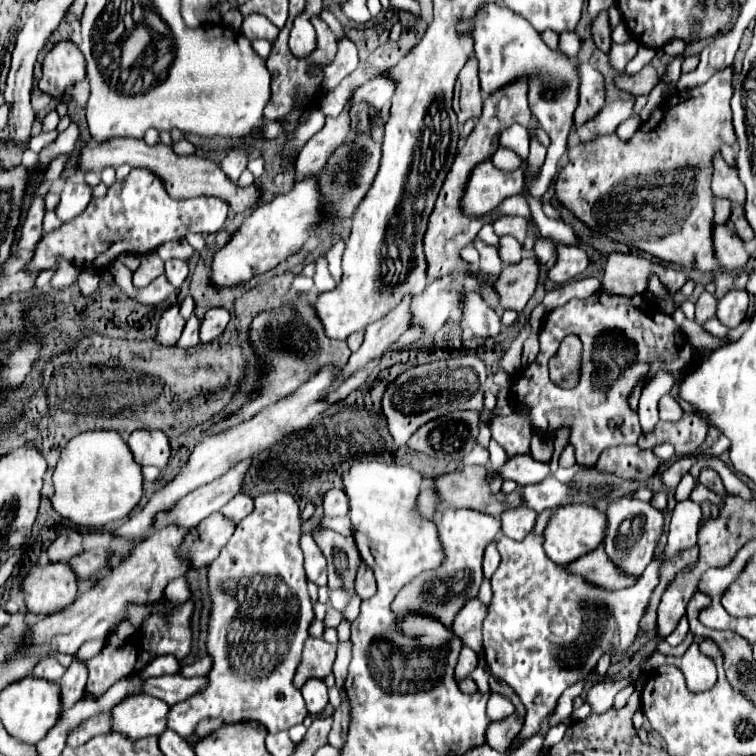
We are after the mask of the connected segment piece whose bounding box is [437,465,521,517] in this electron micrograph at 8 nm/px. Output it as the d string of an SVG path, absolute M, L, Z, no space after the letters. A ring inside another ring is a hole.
M471 465L469 469L455 471L437 479L437 491L451 507L469 507L493 517L499 517L505 509L521 505L521 493L493 493L485 481L487 467ZM461 497L461 499L457 499Z

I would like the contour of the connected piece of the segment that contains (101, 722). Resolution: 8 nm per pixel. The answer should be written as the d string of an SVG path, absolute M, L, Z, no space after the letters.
M101 713L95 717L89 717L87 721L83 721L79 727L75 727L69 735L67 745L69 747L77 747L83 745L85 741L89 741L95 735L103 735L111 731L111 713Z

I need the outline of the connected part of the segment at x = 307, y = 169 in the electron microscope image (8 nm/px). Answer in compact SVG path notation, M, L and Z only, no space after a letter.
M347 101L339 117L327 117L325 127L309 139L309 143L303 147L303 151L297 157L297 163L295 163L297 171L295 171L293 185L303 181L305 177L311 177L313 173L319 173L327 163L327 157L349 135L349 129L351 129L349 111L351 111L351 103Z

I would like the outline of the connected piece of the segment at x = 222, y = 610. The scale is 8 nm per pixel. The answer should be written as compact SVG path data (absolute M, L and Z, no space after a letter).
M275 491L275 493L265 493L255 497L255 509L251 515L247 515L235 529L235 533L231 535L231 539L227 541L227 545L221 549L221 555L209 565L207 569L207 591L211 597L211 611L209 611L209 635L207 635L207 653L213 659L213 667L207 675L207 687L197 691L195 695L187 697L185 701L177 703L171 707L169 713L169 729L173 727L181 737L189 737L195 731L195 725L201 719L207 717L221 717L225 725L231 723L239 723L239 721L259 721L261 725L267 727L269 733L279 733L279 731L287 731L297 723L303 723L305 715L307 715L307 707L305 707L305 699L301 695L301 691L295 689L293 685L293 677L295 677L295 669L301 663L301 653L303 653L303 645L309 637L309 625L315 619L313 615L313 605L307 593L307 579L305 579L305 569L303 569L303 553L299 547L299 537L301 537L301 521L299 521L299 505L293 499L291 493L283 493L283 491Z

